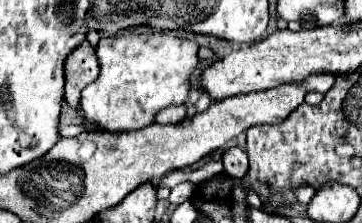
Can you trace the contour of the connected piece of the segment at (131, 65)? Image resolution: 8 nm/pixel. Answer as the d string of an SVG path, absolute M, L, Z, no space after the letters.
M125 29L117 37L103 37L97 45L101 73L81 95L83 119L101 131L133 131L155 121L155 115L169 105L183 105L189 97L189 79L199 65L199 45L173 33Z

